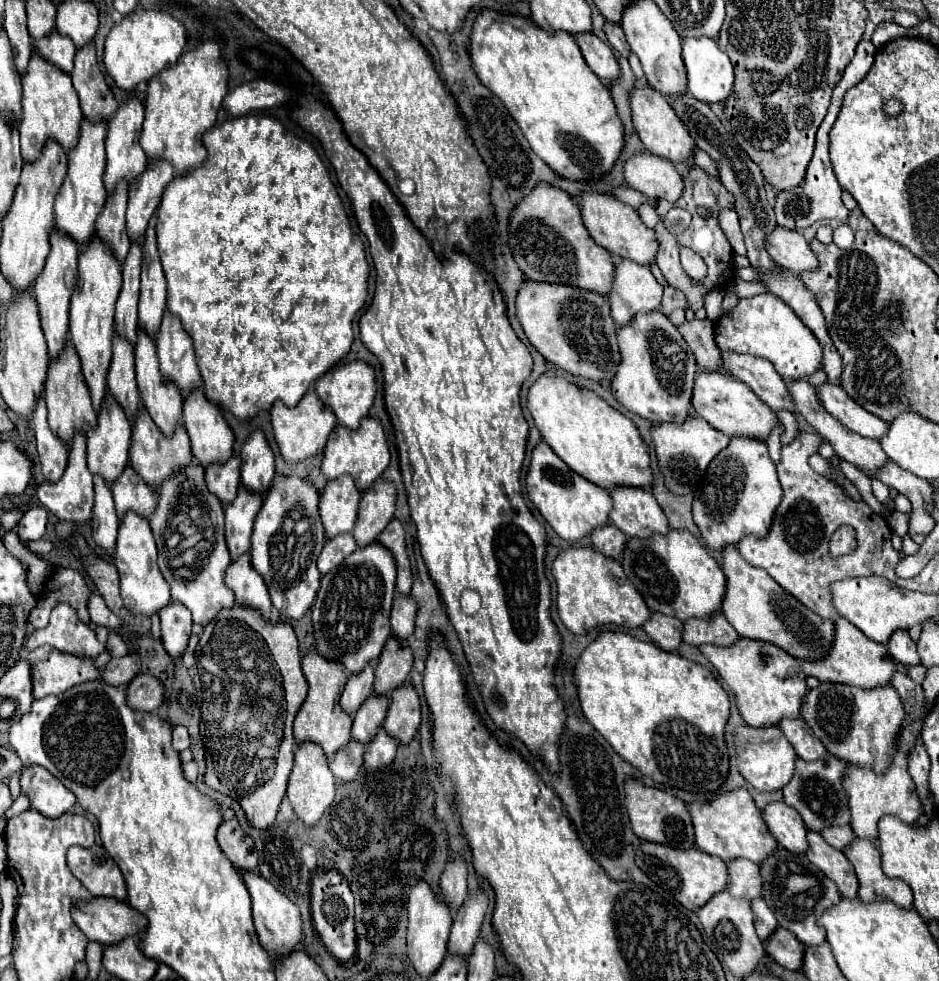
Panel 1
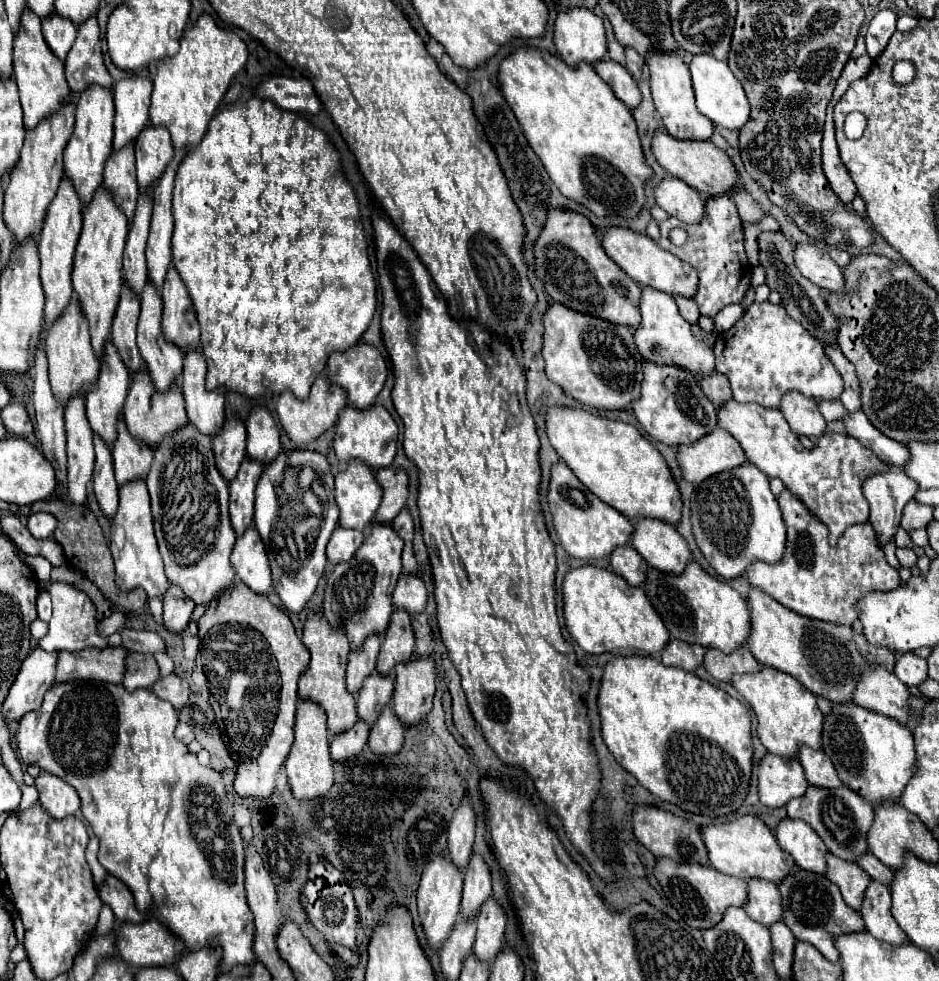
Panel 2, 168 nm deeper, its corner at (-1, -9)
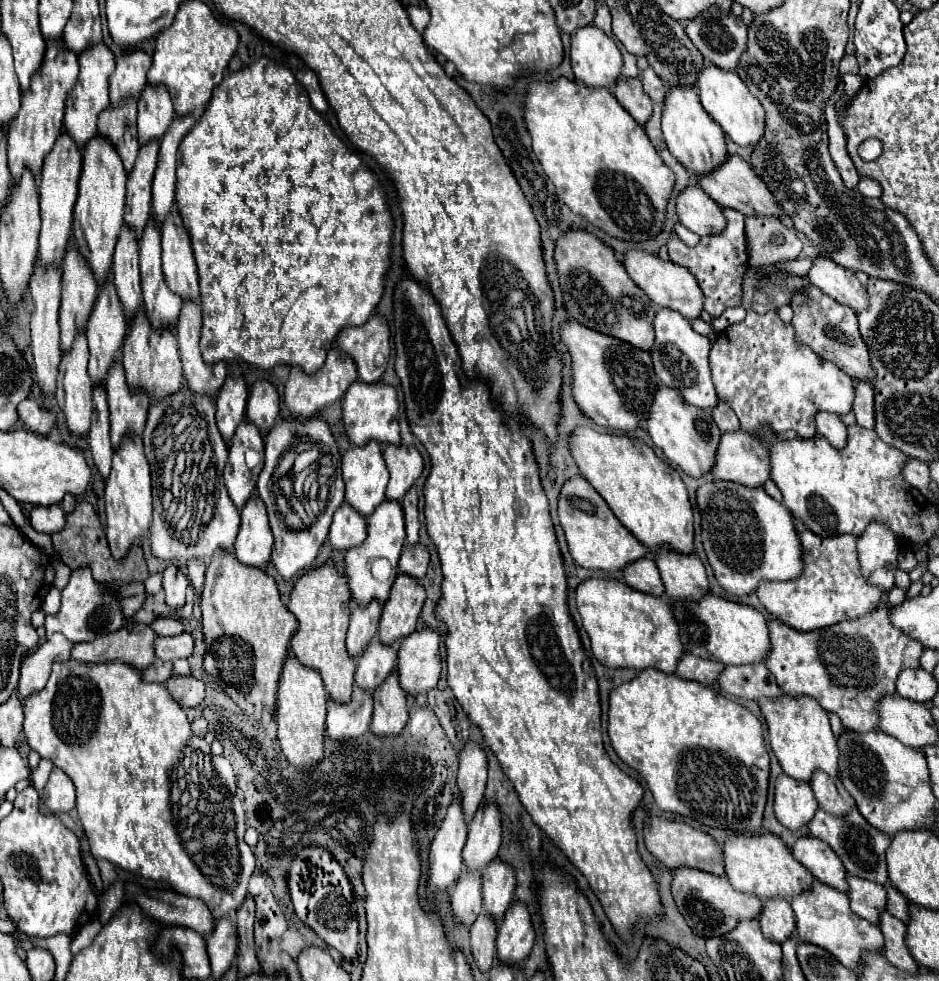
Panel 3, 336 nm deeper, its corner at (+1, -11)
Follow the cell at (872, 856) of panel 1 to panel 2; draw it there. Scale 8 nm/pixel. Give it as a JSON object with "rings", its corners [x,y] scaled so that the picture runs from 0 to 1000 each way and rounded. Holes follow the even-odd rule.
{"rings":[[[927,896],[927,902],[920,910],[920,920],[918,920],[916,933],[920,937],[922,949],[927,949],[933,957],[950,961],[950,963],[961,963],[967,959],[967,955],[952,939],[948,920],[950,920],[948,906],[941,900]]]}

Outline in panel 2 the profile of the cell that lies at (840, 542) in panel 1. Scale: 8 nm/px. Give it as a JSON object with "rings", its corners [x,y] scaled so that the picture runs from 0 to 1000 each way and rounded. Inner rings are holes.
{"rings":[[[782,407],[765,415],[765,433],[775,439],[801,470],[818,486],[831,486],[860,519],[884,539],[884,554],[890,554],[901,537],[924,531],[924,511],[918,505],[918,490],[927,482],[944,478],[927,458],[899,441],[878,441],[873,452],[860,460],[848,441],[839,435],[829,417],[814,417],[807,411],[786,411]]]}

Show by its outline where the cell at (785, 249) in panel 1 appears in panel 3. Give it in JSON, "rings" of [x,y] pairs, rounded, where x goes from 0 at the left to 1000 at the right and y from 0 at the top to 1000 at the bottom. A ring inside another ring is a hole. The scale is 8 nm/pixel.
{"rings":[[[871,262],[867,264],[867,272],[863,274],[860,282],[869,293],[873,293],[892,309],[903,311],[909,317],[924,315],[922,293],[914,286],[909,276],[903,276],[880,262]]]}

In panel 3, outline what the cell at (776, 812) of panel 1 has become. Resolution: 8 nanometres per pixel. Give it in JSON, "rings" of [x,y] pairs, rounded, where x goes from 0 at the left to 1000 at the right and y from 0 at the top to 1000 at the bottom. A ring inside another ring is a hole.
{"rings":[[[852,853],[843,865],[843,872],[878,902],[892,908],[903,908],[901,886],[892,872],[869,853]]]}

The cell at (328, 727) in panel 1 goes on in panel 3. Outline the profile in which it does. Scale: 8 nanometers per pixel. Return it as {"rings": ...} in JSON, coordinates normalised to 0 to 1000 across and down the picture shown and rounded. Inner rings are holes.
{"rings":[[[347,572],[339,580],[330,580],[317,588],[309,604],[307,621],[317,633],[317,641],[311,647],[309,662],[322,678],[330,678],[343,686],[349,710],[362,717],[371,717],[377,696],[377,672],[368,664],[368,643],[373,631],[373,611],[371,590],[366,582],[360,582],[356,572]]]}

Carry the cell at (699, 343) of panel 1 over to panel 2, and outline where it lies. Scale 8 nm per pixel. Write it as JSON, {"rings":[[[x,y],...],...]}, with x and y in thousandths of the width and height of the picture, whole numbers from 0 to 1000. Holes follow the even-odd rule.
{"rings":[[[765,378],[748,384],[743,390],[745,390],[750,403],[752,403],[763,415],[769,413],[769,411],[773,411],[775,407],[780,407],[777,390],[775,390],[775,386],[773,386],[769,380],[765,380]]]}

